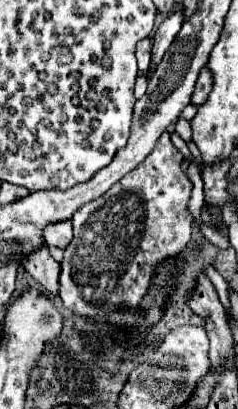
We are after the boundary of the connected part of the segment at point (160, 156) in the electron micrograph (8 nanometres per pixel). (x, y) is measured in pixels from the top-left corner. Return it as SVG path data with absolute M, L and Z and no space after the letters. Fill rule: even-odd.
M162 133L154 151L130 175L72 215L74 237L64 249L58 289L66 309L94 317L118 311L122 303L134 307L146 295L154 267L186 249L194 219L188 211L192 183L180 167L182 159L170 135Z

